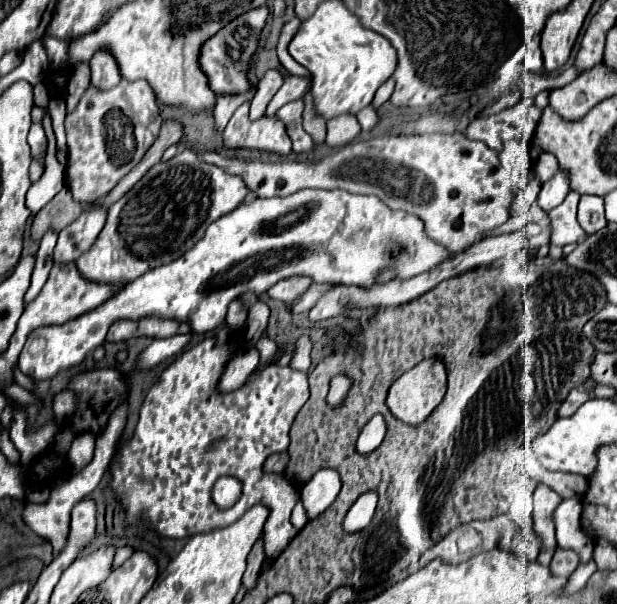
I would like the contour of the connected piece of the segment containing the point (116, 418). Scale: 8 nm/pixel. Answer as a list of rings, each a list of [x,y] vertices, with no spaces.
[[[123,402],[121,406],[117,406],[117,408],[113,410],[113,414],[111,414],[111,418],[109,418],[109,422],[107,422],[107,428],[103,430],[103,434],[97,436],[93,460],[91,460],[81,472],[77,472],[77,474],[73,474],[71,478],[67,478],[67,480],[61,484],[61,488],[59,488],[59,486],[53,488],[53,490],[51,490],[51,498],[49,498],[47,504],[27,504],[27,508],[25,508],[25,512],[23,512],[25,522],[27,522],[39,536],[51,540],[51,544],[53,544],[53,554],[55,554],[55,556],[63,550],[63,546],[65,546],[65,542],[67,542],[69,516],[71,516],[73,506],[97,488],[97,484],[99,484],[103,472],[107,470],[107,466],[109,466],[109,462],[111,462],[111,458],[113,458],[113,454],[115,454],[117,442],[119,442],[119,438],[121,438],[121,434],[123,434],[123,430],[125,430],[127,412],[129,412],[129,402]]]

